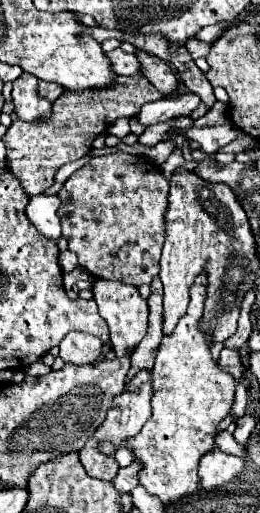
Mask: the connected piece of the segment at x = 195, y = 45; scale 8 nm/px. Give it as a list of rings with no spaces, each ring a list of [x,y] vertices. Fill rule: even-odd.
[[[190,38],[190,42],[186,42],[186,50],[190,52],[190,56],[192,56],[194,60],[200,58],[200,56],[208,56],[210,46],[212,46],[212,42],[202,42],[202,40],[198,40],[198,38]]]

